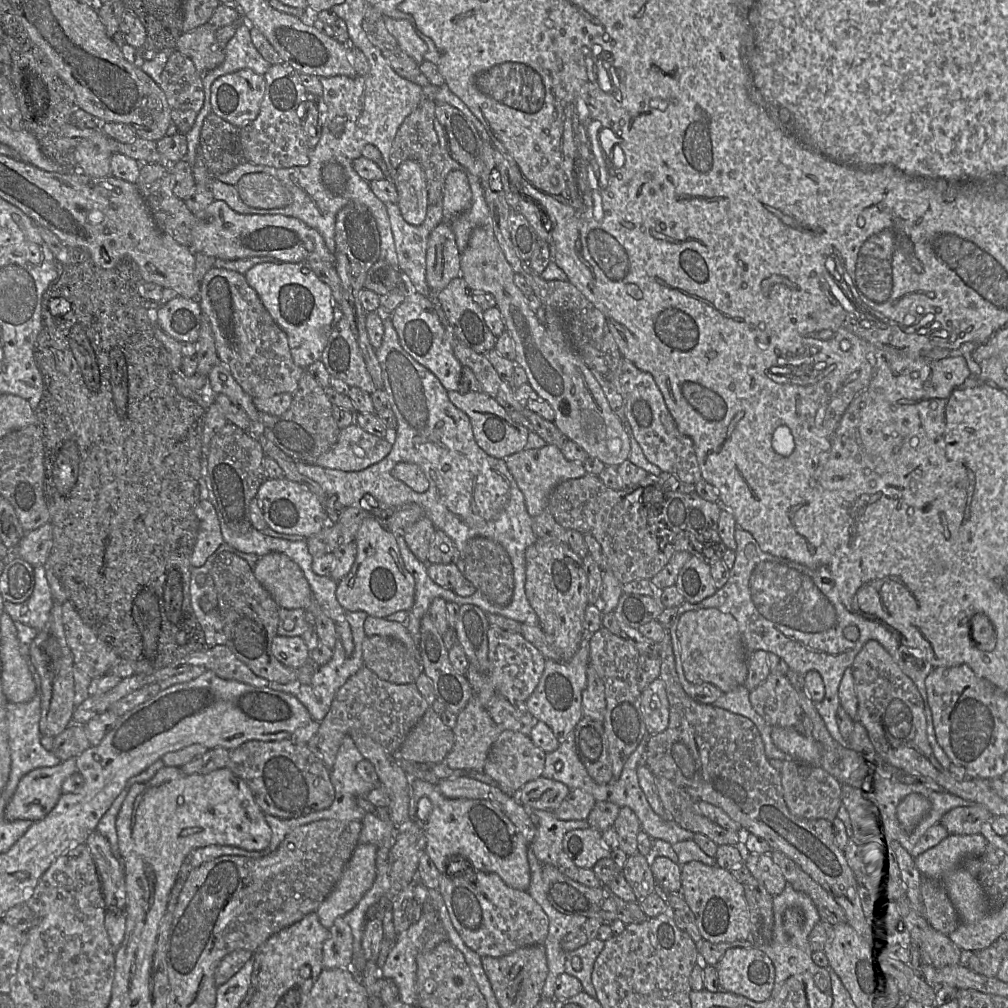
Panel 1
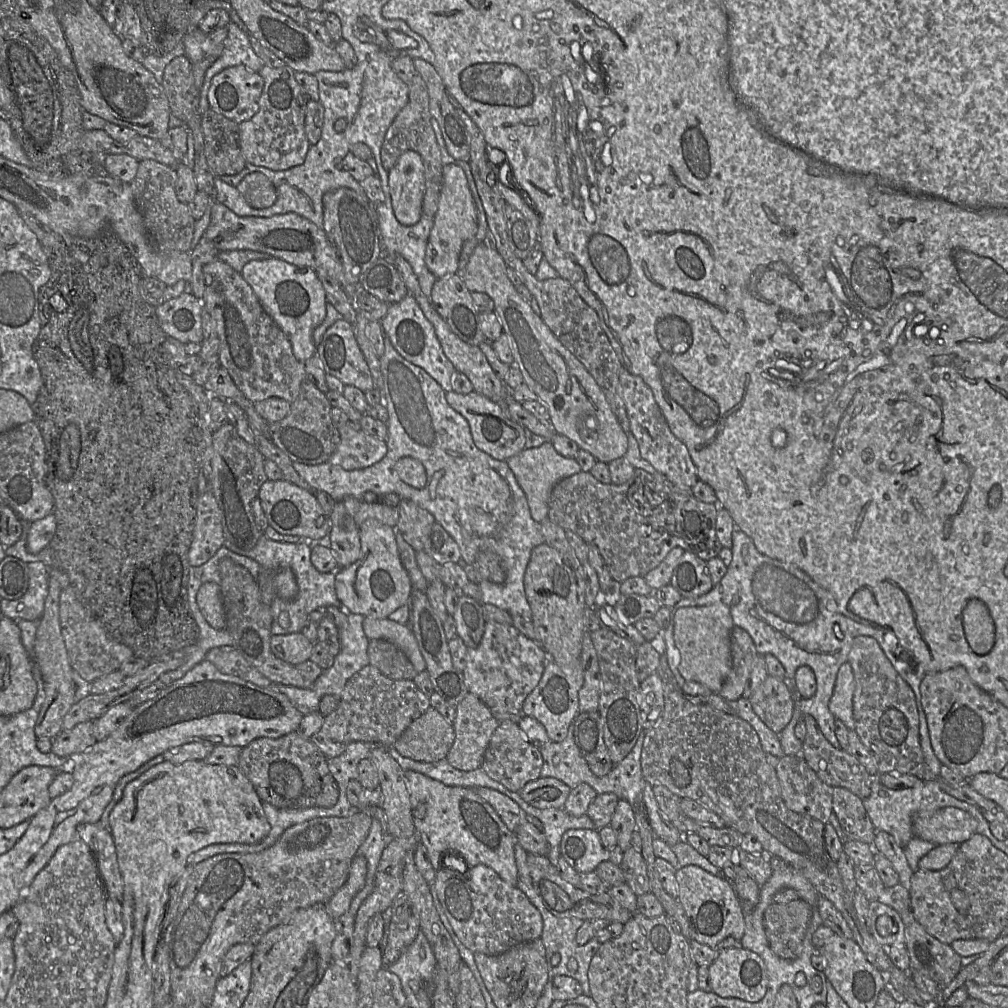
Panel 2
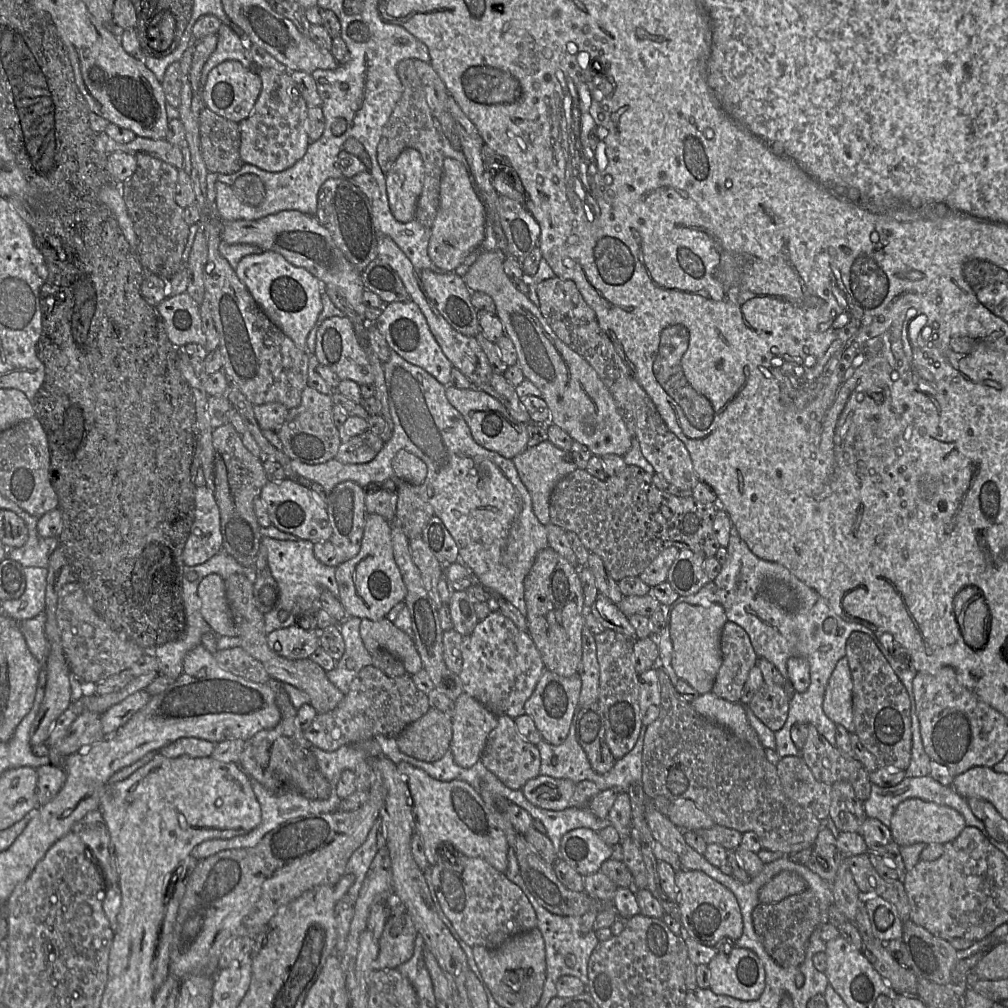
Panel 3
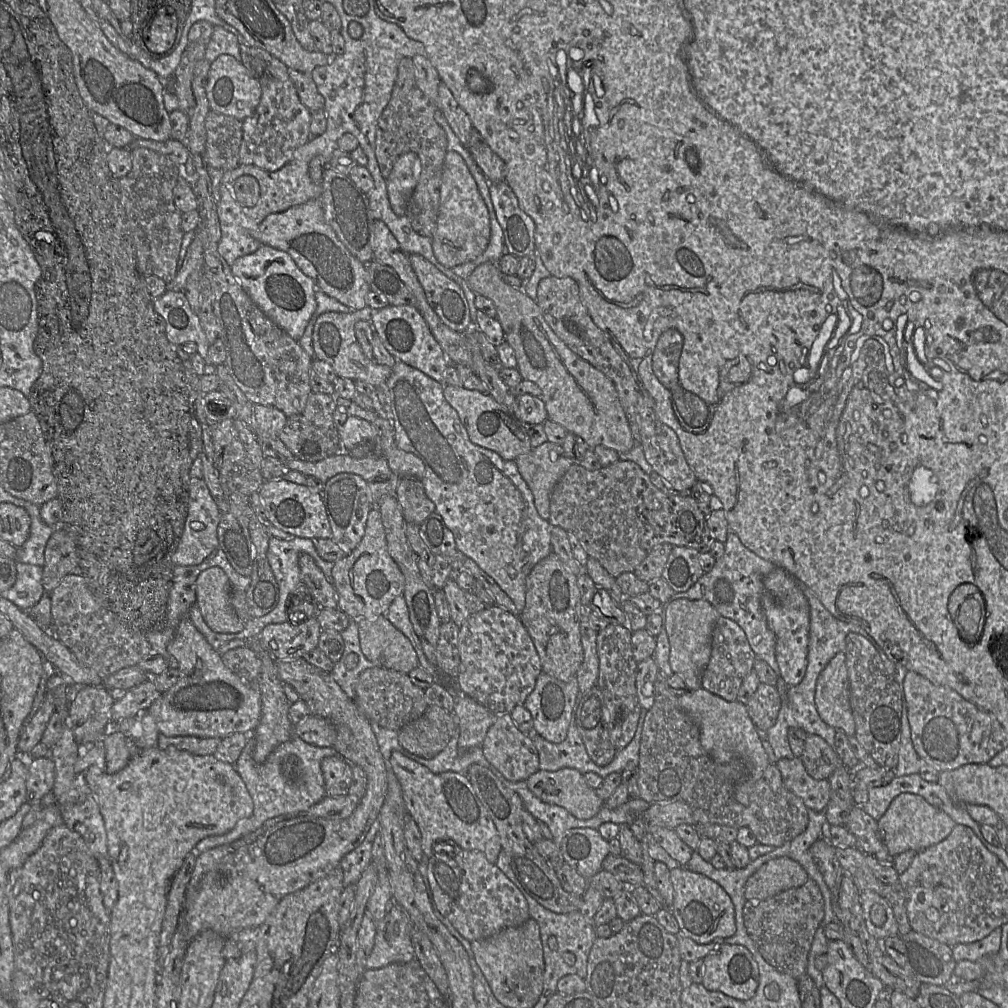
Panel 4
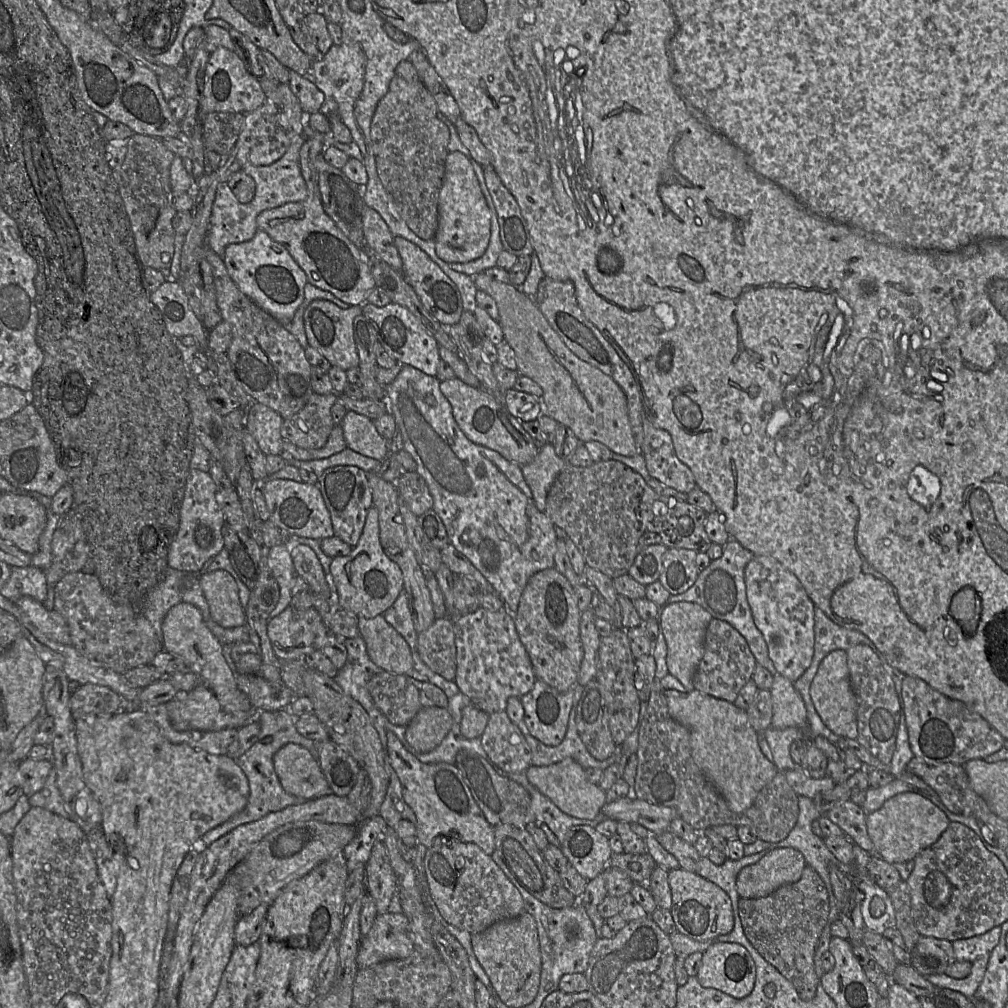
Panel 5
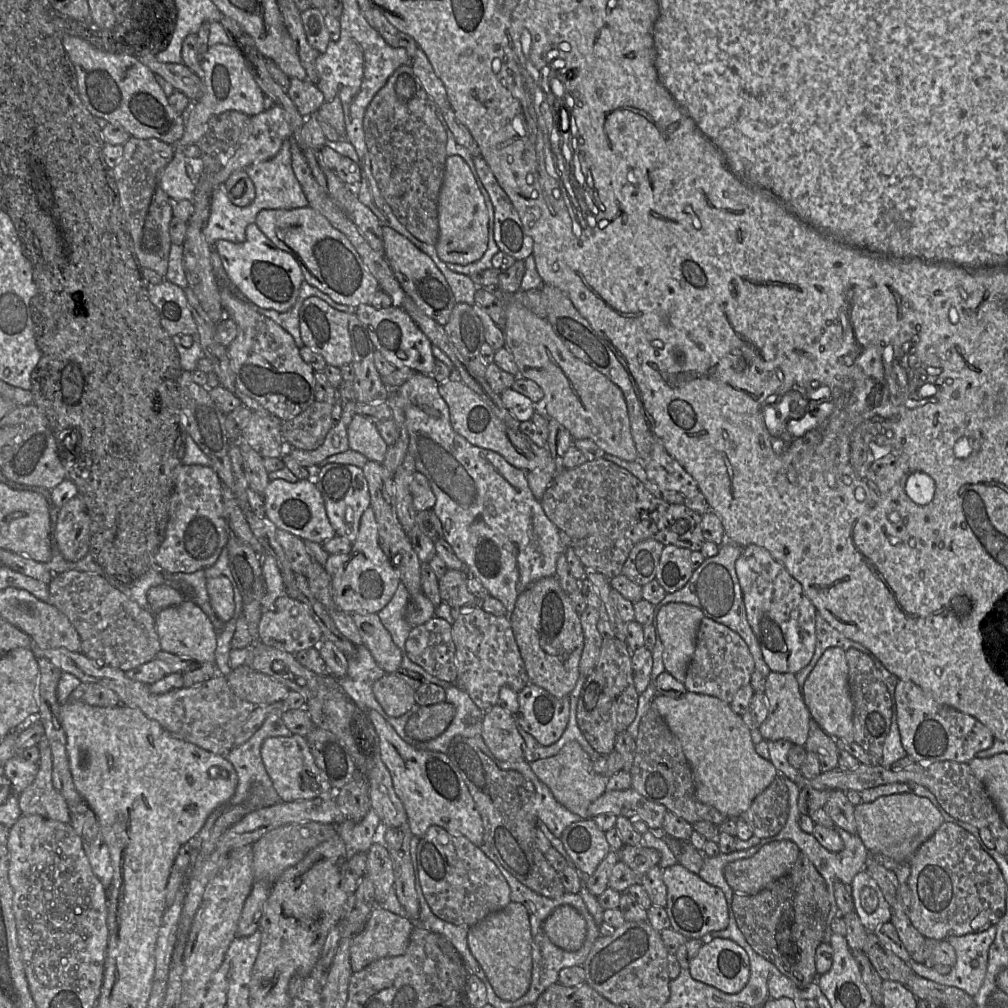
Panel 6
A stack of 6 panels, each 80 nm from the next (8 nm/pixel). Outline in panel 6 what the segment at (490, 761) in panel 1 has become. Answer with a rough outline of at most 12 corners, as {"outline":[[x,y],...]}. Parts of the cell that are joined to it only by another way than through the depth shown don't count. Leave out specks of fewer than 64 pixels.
{"outline":[[500,704],[484,711],[482,736],[500,761],[523,761],[525,741]]}

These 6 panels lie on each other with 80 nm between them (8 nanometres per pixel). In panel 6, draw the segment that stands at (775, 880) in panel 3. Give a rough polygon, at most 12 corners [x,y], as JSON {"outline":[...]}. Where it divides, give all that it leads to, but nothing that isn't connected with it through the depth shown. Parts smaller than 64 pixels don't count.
{"outline":[[770,842],[727,864],[735,894],[756,894],[787,874],[800,852]]}

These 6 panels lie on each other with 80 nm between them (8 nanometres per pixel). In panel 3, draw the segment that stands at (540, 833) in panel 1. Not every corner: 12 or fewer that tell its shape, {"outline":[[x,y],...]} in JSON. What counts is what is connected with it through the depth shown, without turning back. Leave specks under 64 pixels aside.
{"outline":[[505,786],[504,797],[543,823],[558,856],[562,837],[578,828],[599,832],[611,825],[588,805],[547,810],[529,802],[522,789]]}

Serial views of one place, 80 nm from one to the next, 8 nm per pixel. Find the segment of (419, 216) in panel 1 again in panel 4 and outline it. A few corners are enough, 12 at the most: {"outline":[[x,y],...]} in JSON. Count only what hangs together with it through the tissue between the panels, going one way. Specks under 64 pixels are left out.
{"outline":[[414,152],[398,157],[386,179],[388,199],[398,216],[407,213],[419,181]]}

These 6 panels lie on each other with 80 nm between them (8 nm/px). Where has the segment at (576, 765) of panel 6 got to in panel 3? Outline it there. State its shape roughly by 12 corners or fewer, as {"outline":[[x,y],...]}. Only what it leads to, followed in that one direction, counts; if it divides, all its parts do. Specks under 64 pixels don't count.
{"outline":[[539,775],[522,788],[526,799],[547,810],[564,810],[576,784]]}

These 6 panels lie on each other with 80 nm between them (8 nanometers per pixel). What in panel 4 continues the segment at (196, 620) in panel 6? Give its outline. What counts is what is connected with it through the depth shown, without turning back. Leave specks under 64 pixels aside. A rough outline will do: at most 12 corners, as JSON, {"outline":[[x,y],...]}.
{"outline":[[188,616],[167,651],[181,678],[139,716],[160,734],[254,731],[256,683],[227,668]]}

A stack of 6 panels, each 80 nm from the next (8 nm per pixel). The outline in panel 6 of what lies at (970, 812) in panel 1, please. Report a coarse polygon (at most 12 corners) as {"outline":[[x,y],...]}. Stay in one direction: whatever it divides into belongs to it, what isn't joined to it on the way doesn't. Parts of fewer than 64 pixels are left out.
{"outline":[[881,796],[855,806],[868,851],[910,862],[945,822],[929,799]]}

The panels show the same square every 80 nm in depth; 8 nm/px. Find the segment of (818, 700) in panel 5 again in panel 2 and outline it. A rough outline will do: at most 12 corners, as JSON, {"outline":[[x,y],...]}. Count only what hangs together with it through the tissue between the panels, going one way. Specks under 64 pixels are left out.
{"outline":[[849,662],[838,670],[829,710],[849,730],[854,675]]}

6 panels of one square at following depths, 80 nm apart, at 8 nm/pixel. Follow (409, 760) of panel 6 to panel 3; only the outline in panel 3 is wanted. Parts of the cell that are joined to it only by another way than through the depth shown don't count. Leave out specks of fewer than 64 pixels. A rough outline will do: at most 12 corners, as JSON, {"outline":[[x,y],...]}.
{"outline":[[407,762],[430,867],[451,847],[505,874],[509,844],[478,791]]}

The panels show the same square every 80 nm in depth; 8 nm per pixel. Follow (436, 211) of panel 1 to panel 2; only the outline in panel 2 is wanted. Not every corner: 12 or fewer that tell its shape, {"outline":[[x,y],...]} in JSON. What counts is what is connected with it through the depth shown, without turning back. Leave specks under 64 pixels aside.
{"outline":[[390,194],[375,209],[384,245],[410,264],[429,298],[437,279],[425,263],[434,217],[412,226],[394,215]]}

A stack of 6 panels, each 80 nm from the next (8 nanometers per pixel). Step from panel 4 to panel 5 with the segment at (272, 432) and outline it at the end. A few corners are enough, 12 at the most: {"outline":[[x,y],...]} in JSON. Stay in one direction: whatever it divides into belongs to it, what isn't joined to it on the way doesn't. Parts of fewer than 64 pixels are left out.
{"outline":[[253,403],[245,429],[267,455],[282,453],[283,417]]}

